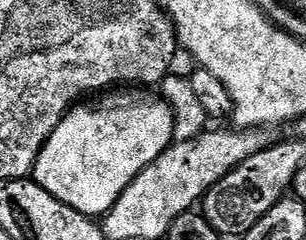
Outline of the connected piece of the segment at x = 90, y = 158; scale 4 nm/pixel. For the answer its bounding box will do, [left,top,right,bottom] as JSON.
[32,101,174,217]

